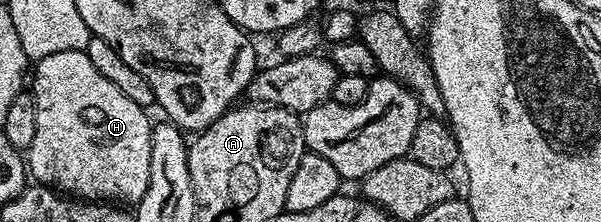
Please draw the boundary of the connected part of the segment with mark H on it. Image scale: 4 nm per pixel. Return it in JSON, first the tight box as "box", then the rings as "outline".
{"box":[25,52,153,206],"outline":[[[86,52],[49,54],[49,58],[38,61],[34,68],[33,95],[37,106],[37,134],[33,134],[33,142],[25,152],[25,163],[29,169],[30,179],[34,183],[50,186],[60,193],[70,194],[75,198],[86,198],[91,202],[114,202],[119,206],[138,205],[142,201],[143,195],[147,193],[149,174],[151,173],[151,130],[153,124],[152,121],[147,121],[148,113],[145,109],[137,106],[137,102],[131,101],[130,98],[125,98],[125,94],[121,94],[121,90],[117,90],[117,86],[113,86],[113,82],[109,82],[109,78],[105,78],[105,74],[101,74],[101,70],[97,70],[97,66],[93,66],[93,62],[89,62]]]}

